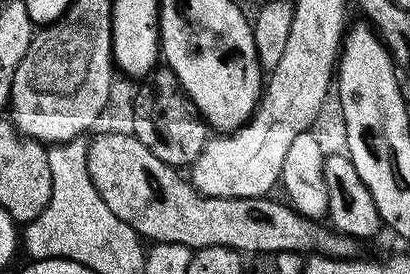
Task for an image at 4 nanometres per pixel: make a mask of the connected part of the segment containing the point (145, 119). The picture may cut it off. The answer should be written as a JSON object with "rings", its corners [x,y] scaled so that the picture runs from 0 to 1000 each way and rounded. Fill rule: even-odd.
{"rings":[[[373,252],[339,314],[341,332],[322,372],[320,485],[329,489],[337,511],[346,511],[346,526],[356,526],[356,540],[366,540],[366,555],[376,555],[385,584],[432,613],[466,609],[510,511],[512,464],[505,442],[488,427],[488,405],[444,321],[422,255]]]}

